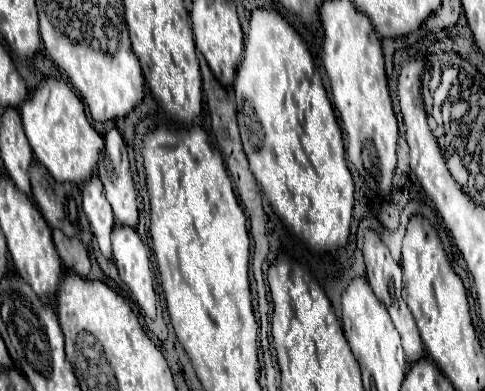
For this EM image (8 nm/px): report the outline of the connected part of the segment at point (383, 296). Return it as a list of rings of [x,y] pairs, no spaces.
[[[371,230],[365,234],[365,244],[363,244],[363,256],[365,256],[365,264],[367,264],[367,282],[371,284],[375,296],[385,304],[397,332],[401,334],[401,342],[403,342],[403,350],[405,350],[405,358],[407,362],[417,362],[419,358],[423,358],[423,344],[413,320],[413,314],[409,312],[405,300],[403,300],[403,274],[401,274],[401,266],[391,258],[387,246],[381,242],[381,238]]]

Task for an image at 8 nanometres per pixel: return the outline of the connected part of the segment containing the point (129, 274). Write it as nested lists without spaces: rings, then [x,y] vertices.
[[[113,228],[113,260],[119,270],[119,278],[131,290],[137,306],[149,316],[157,314],[157,294],[153,288],[153,266],[149,260],[149,248],[141,242],[135,228]]]

